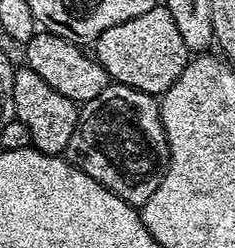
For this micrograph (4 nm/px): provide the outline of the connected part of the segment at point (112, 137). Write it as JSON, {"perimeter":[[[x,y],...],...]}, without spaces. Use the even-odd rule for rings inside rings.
{"perimeter":[[[110,82],[103,93],[99,93],[99,97],[80,104],[67,158],[73,166],[87,173],[87,177],[99,181],[99,185],[103,185],[132,207],[140,209],[151,197],[151,193],[159,189],[159,181],[165,175],[165,165],[169,162],[169,146],[165,140],[158,100],[134,87]]]}

